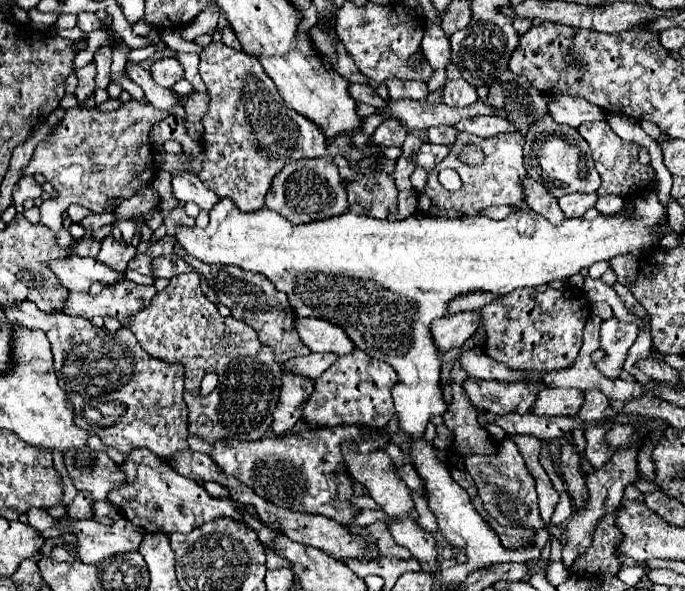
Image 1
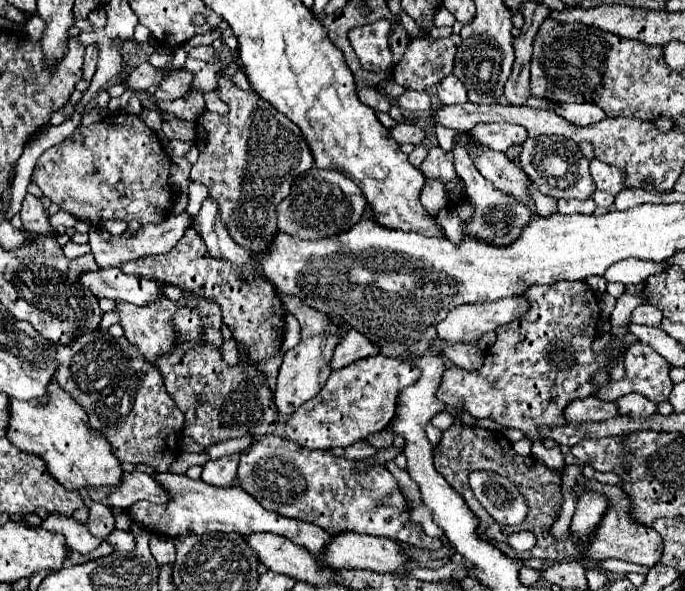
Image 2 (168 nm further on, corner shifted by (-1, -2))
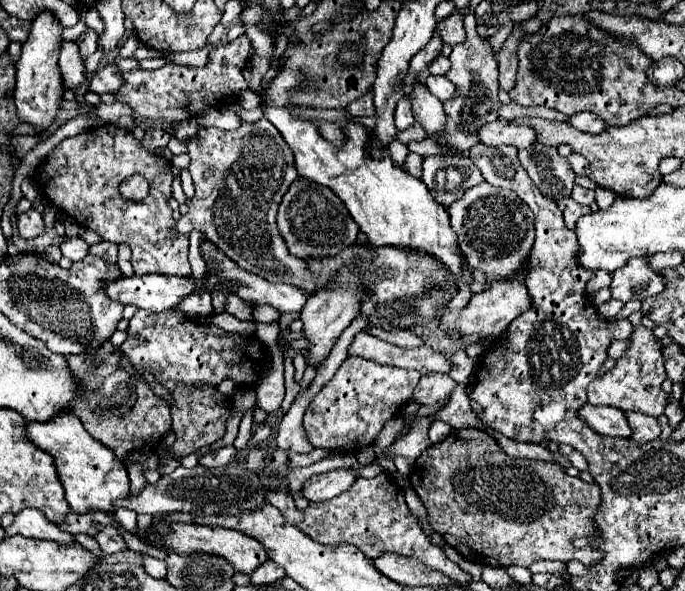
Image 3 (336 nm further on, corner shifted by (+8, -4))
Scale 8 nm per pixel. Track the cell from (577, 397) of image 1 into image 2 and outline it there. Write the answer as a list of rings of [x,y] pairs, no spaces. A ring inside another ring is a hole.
[[[587,397],[587,399],[577,399],[573,401],[567,411],[565,411],[565,419],[571,423],[601,423],[607,419],[613,419],[619,415],[619,409],[615,403],[607,403],[601,401],[597,397]]]

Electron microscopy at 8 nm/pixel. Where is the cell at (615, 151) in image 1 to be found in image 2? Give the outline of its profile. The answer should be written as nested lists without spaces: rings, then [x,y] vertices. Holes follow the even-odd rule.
[[[591,159],[589,165],[591,177],[597,185],[597,189],[607,191],[611,195],[617,195],[623,187],[623,175],[619,175],[619,171],[615,171],[615,167],[607,167],[607,163],[599,163],[599,159]]]

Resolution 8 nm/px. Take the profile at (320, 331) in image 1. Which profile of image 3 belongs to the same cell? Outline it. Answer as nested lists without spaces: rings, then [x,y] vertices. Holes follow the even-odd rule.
[[[202,239],[200,243],[200,253],[204,263],[210,267],[210,261],[218,261],[222,269],[218,273],[210,271],[216,277],[222,277],[224,281],[238,281],[238,289],[234,293],[248,301],[248,303],[268,303],[284,313],[300,313],[300,309],[306,303],[306,295],[294,287],[294,285],[284,285],[284,283],[270,283],[264,277],[258,277],[254,273],[246,273],[246,269],[238,267],[230,257],[226,257],[216,245],[210,245],[210,241]]]

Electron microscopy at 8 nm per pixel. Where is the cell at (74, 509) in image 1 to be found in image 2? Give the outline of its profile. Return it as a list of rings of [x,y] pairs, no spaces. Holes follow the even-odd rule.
[[[93,503],[91,511],[89,511],[87,529],[99,539],[107,539],[111,535],[111,531],[115,529],[115,517],[111,513],[111,507],[107,507],[103,503]]]

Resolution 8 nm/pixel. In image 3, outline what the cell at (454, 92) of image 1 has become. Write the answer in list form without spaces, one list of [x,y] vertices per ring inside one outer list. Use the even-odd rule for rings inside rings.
[[[430,75],[430,77],[426,79],[426,87],[428,87],[430,93],[432,93],[434,97],[438,97],[440,101],[448,101],[448,99],[454,97],[454,85],[452,85],[446,77],[434,77],[434,75]]]

